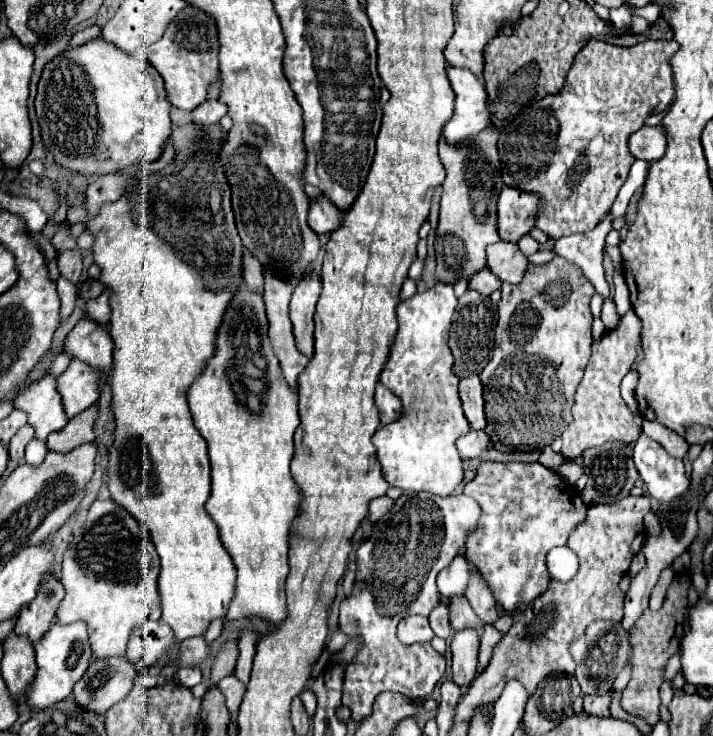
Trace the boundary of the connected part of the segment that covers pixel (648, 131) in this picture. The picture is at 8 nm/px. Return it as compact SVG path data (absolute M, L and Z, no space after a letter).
M653 125L653 127L641 127L635 131L629 139L629 149L637 159L643 161L657 161L665 153L667 147L667 133L663 125Z

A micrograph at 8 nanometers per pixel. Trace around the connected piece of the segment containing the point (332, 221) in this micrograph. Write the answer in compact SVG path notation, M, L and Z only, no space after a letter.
M325 195L311 201L309 227L319 235L337 231L343 225L343 211L339 211Z

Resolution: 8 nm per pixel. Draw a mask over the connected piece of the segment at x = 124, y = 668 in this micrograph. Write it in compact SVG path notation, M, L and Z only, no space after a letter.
M123 655L95 659L91 661L85 675L77 681L73 699L77 699L81 707L89 707L89 711L103 715L131 693L135 675L135 665Z

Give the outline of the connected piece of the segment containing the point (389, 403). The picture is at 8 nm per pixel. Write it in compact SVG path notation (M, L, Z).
M381 383L377 385L377 391L375 391L375 405L379 409L381 425L389 425L389 423L393 423L393 421L397 421L401 417L401 409L403 409L401 399L397 395L393 395Z

